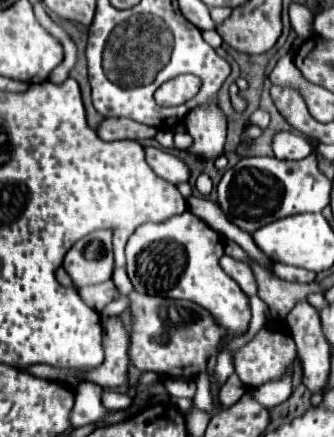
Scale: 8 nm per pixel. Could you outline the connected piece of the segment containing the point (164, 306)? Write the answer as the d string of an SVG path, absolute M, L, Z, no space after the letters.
M132 290L128 294L128 310L132 314L132 332L130 332L130 346L128 346L128 358L130 364L136 366L138 370L152 370L158 374L168 374L168 376L184 376L184 378L194 378L198 372L204 372L206 360L212 352L222 350L220 340L224 336L224 330L214 322L214 318L198 304L190 300L174 300L174 298L164 298L164 296L150 296L150 294L140 294Z

